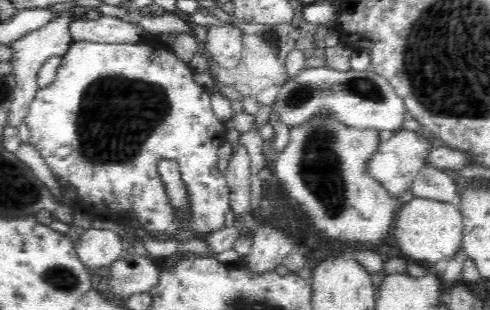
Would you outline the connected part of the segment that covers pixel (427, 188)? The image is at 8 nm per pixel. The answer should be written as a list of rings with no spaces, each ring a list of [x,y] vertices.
[[[426,165],[414,177],[410,190],[414,197],[449,202],[458,207],[461,205],[455,181],[445,173],[445,170],[431,165]]]

